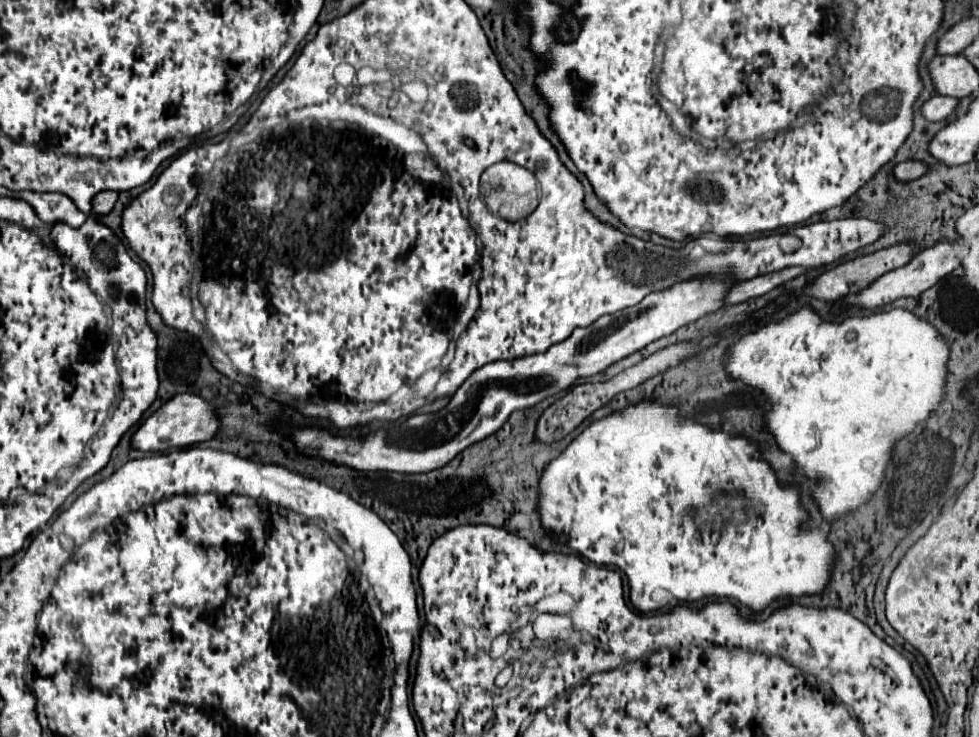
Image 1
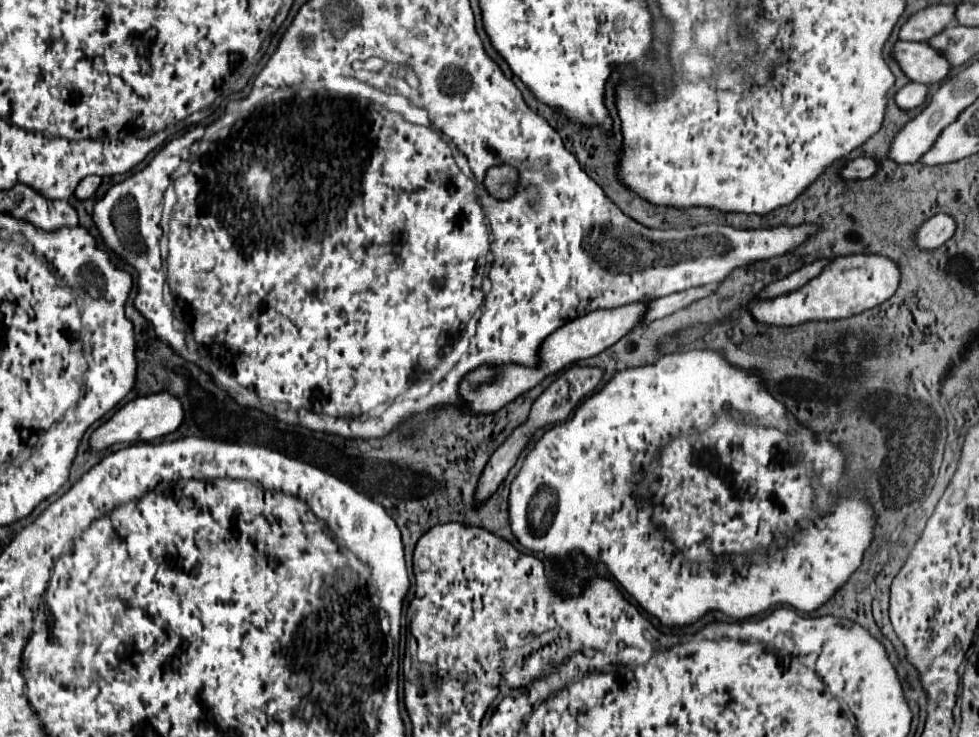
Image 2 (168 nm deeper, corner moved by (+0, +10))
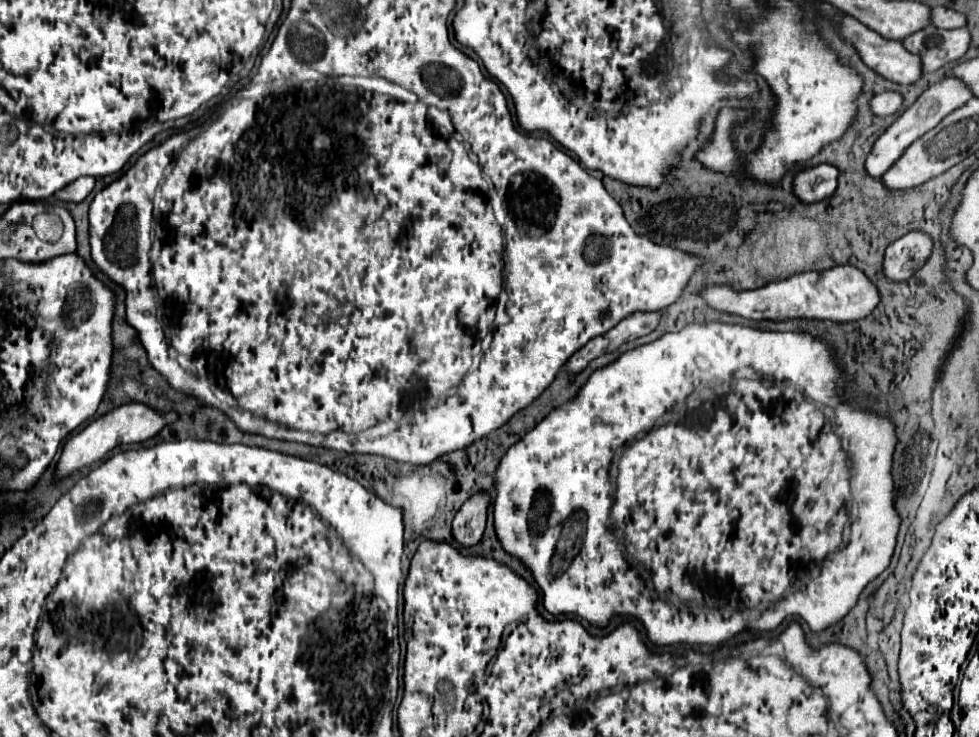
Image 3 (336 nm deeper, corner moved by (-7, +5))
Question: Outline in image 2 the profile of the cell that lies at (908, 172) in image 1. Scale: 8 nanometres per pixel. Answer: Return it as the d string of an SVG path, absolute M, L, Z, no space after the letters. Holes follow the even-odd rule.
M859 157L859 159L849 161L849 163L839 171L839 175L845 177L845 179L867 179L867 177L871 177L875 171L877 171L877 165L875 165L871 159Z

